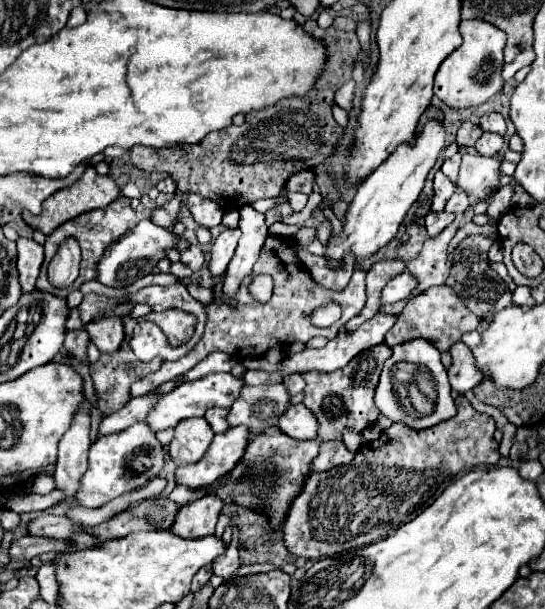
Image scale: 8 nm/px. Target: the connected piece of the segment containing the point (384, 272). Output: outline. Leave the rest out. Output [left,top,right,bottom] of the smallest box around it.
[345,259,405,331]

